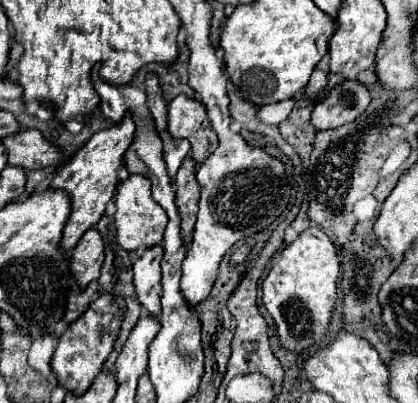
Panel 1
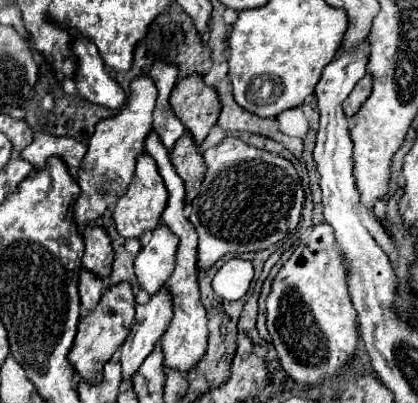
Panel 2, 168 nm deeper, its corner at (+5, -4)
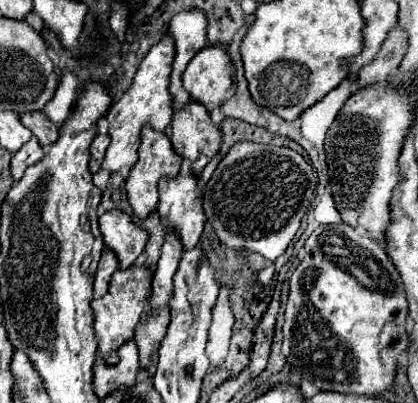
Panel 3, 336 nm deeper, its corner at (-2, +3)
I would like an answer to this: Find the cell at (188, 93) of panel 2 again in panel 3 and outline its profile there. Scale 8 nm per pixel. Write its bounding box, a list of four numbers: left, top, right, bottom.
[182,45,236,111]

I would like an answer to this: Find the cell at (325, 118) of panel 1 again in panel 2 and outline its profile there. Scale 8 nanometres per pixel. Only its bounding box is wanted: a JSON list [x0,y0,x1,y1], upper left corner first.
[343,74,373,116]

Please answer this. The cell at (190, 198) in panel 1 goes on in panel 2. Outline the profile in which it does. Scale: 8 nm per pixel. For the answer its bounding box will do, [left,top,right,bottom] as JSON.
[171,134,205,206]

